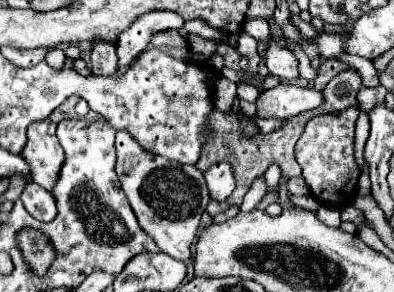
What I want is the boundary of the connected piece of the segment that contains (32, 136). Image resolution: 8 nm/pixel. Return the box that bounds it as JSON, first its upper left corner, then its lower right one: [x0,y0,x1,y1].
[21,120,65,194]

